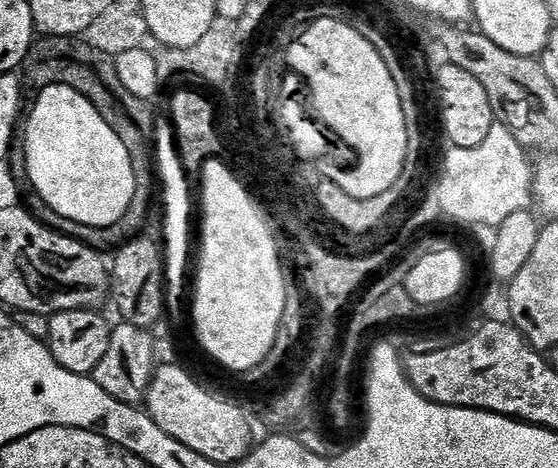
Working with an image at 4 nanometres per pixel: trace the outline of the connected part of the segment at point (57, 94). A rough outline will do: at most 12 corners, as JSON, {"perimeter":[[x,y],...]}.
{"perimeter":[[75,86],[35,96],[29,179],[81,227],[136,192],[118,133]]}

